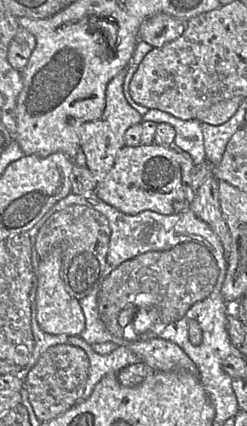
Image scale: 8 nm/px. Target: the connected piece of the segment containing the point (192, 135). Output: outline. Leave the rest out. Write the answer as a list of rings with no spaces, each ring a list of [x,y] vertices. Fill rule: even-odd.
[[[151,109],[142,117],[142,121],[170,124],[176,133],[173,146],[187,152],[194,165],[206,159],[201,122],[197,119],[182,120],[164,111]]]

